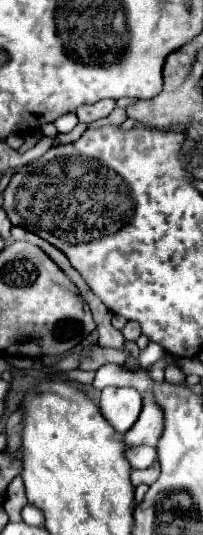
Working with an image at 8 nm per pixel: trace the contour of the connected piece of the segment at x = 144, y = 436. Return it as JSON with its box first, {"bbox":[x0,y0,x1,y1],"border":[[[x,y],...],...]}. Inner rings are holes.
{"bbox":[124,391,164,447],"border":[[[150,391],[142,393],[142,413],[138,421],[132,425],[132,429],[124,435],[124,443],[156,447],[162,431],[164,431],[162,407],[156,403],[156,397]]]}

